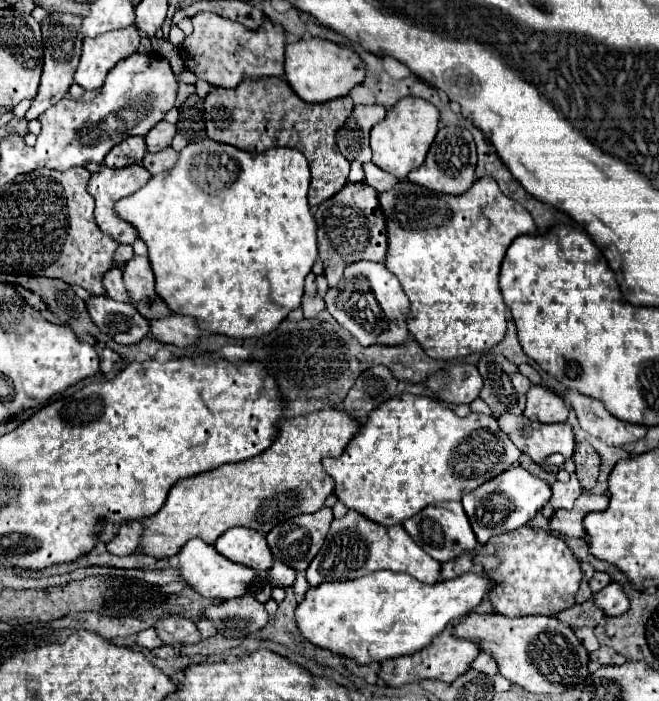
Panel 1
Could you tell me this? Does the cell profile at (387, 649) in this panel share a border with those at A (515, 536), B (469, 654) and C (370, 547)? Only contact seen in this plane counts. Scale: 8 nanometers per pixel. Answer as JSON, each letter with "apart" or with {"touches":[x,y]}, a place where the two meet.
{"A":{"touches":[490,583]},"B":{"touches":[416,650]},"C":{"touches":[374,572]}}

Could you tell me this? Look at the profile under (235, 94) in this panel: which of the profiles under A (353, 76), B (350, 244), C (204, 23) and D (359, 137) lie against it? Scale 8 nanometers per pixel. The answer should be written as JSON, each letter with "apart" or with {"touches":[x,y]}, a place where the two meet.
{"A":{"touches":[306,100]},"B":{"touches":[331,196]},"C":{"touches":[249,78]},"D":{"touches":[335,136]}}

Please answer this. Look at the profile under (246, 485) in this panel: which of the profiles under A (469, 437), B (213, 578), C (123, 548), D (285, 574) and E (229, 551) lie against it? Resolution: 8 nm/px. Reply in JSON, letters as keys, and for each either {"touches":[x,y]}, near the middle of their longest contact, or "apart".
{"A":{"touches":[335,457]},"B":{"touches":[194,538]},"C":{"touches":[141,534]},"D":"apart","E":{"touches":[240,526]}}

